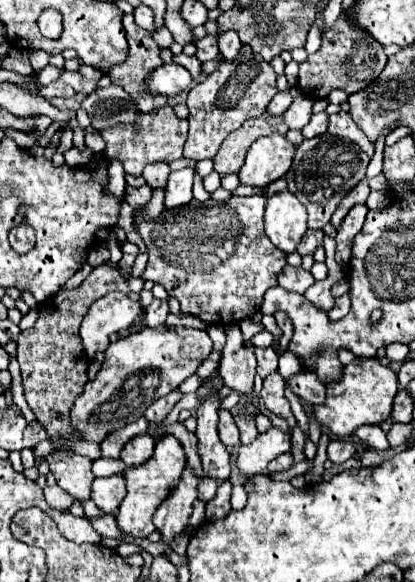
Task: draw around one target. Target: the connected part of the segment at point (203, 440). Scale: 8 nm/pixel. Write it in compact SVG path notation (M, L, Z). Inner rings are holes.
M214 393L208 395L204 399L204 403L198 405L196 419L198 419L198 429L196 429L198 455L202 459L204 477L218 479L218 481L230 479L230 463L228 463L230 453L222 445L218 431L216 431L218 399L216 399Z

